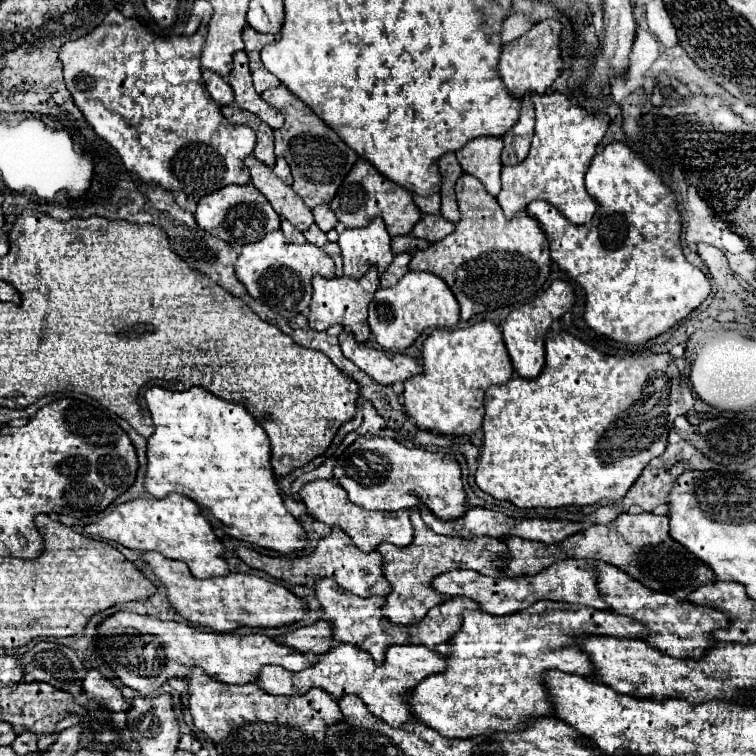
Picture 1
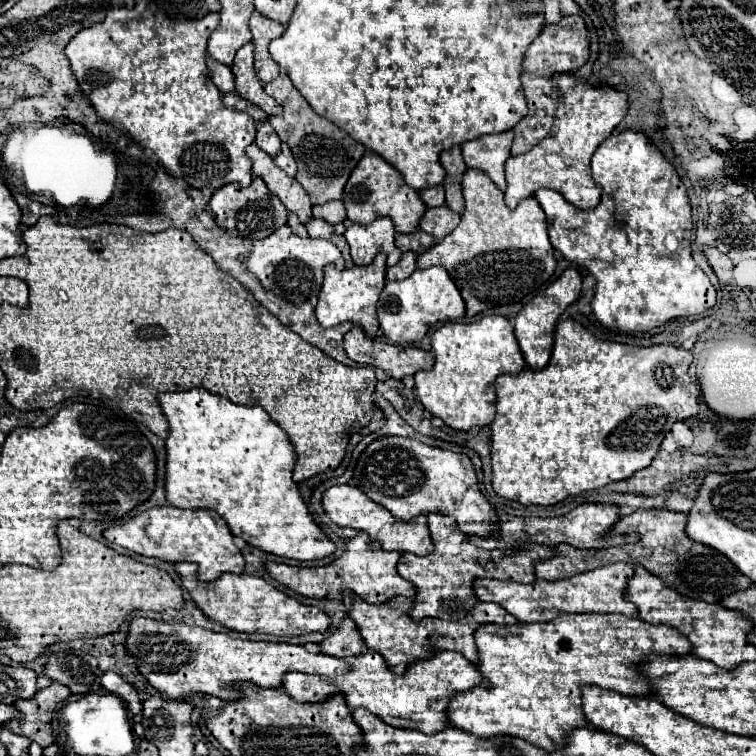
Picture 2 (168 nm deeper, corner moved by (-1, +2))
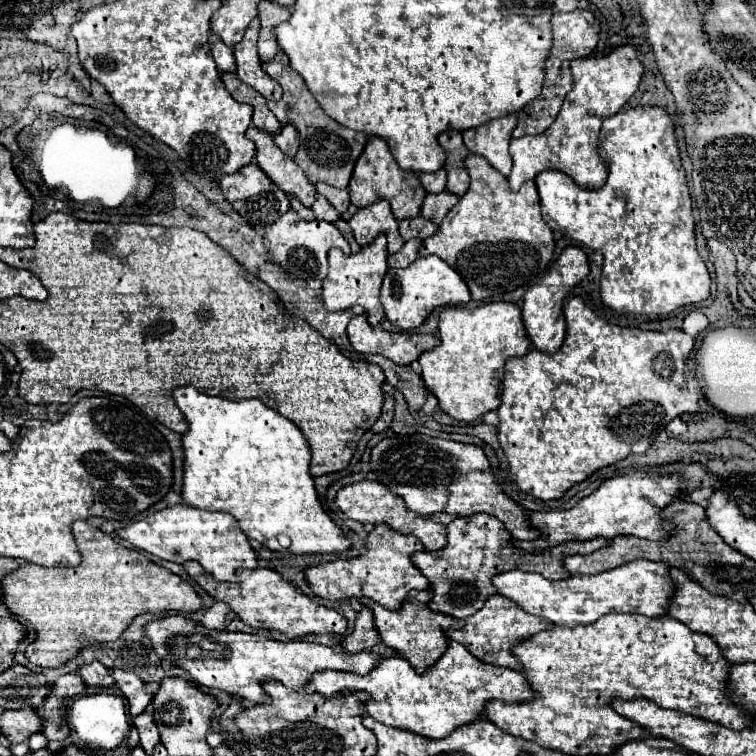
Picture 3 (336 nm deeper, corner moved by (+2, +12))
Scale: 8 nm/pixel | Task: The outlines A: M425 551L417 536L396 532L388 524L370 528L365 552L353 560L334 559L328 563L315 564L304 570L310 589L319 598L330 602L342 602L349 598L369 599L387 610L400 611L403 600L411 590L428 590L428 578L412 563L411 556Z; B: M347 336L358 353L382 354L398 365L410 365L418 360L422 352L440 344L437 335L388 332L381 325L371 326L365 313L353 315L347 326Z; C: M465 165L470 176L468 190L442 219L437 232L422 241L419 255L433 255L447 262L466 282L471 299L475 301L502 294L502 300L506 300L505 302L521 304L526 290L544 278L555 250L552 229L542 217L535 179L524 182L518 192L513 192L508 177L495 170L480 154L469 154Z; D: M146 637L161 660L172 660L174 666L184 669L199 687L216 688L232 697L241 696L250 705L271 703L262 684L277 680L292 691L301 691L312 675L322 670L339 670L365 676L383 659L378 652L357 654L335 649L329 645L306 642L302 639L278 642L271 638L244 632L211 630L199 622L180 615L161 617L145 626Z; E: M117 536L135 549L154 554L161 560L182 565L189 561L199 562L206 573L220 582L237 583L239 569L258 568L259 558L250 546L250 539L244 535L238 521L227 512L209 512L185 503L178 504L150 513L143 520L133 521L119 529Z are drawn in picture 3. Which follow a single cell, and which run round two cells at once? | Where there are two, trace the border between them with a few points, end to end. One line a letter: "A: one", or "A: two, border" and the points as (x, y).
A: one
B: one
C: one
D: one
E: one

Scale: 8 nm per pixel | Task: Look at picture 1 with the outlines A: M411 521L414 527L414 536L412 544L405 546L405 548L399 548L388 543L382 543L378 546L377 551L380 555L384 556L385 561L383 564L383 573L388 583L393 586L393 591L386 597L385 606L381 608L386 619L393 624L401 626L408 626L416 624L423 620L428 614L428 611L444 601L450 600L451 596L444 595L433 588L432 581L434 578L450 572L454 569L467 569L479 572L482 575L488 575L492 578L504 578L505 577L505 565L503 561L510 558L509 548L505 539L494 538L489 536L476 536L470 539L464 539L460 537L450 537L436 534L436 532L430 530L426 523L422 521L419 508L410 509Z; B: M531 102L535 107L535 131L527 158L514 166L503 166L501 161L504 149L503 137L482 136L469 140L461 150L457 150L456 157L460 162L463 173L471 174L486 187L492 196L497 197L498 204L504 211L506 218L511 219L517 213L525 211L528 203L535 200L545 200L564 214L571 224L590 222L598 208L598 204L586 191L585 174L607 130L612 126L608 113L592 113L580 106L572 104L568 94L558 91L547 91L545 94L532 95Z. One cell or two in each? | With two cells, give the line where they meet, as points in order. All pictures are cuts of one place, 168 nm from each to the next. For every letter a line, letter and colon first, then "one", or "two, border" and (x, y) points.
A: one
B: two, border (502, 165), (499, 172), (500, 189), (497, 196)

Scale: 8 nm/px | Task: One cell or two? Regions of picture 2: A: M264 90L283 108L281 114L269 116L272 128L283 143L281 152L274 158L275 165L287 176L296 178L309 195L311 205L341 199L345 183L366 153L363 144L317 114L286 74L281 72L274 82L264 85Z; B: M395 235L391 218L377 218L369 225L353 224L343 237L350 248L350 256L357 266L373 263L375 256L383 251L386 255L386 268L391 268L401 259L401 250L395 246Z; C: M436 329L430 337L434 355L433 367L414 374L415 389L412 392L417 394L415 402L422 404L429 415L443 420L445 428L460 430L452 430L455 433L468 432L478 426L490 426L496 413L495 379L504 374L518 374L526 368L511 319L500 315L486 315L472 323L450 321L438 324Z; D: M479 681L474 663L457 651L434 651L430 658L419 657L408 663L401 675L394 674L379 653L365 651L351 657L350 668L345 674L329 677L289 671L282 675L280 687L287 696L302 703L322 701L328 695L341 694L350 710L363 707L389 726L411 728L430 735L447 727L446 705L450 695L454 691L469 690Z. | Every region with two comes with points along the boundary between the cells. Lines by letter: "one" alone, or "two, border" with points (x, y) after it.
A: two, border (283, 144), (289, 148), (296, 163), (295, 176)
B: one
C: one
D: one

